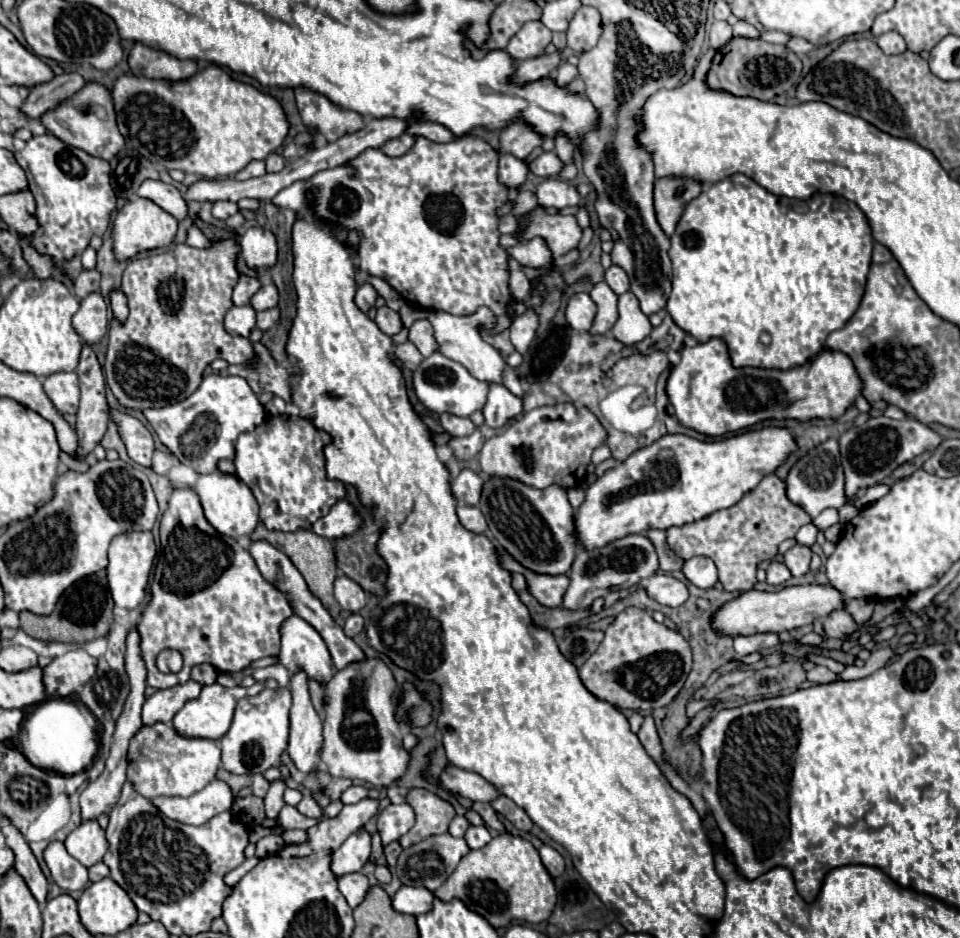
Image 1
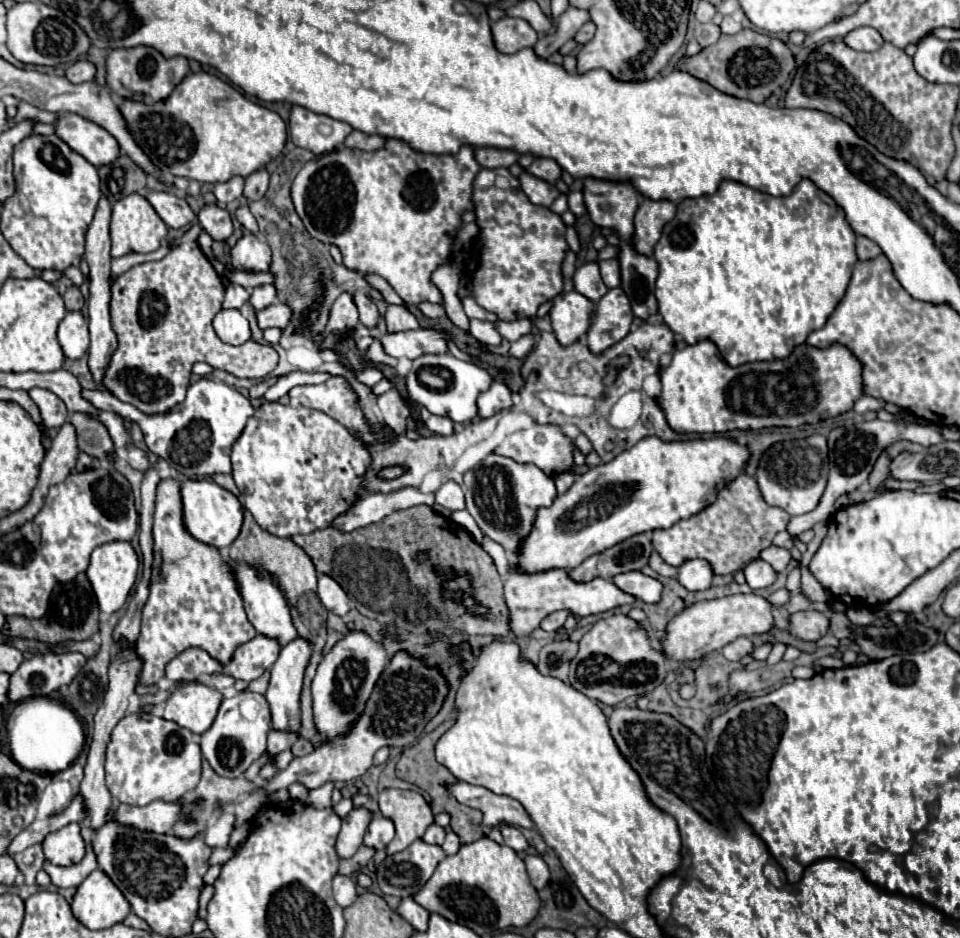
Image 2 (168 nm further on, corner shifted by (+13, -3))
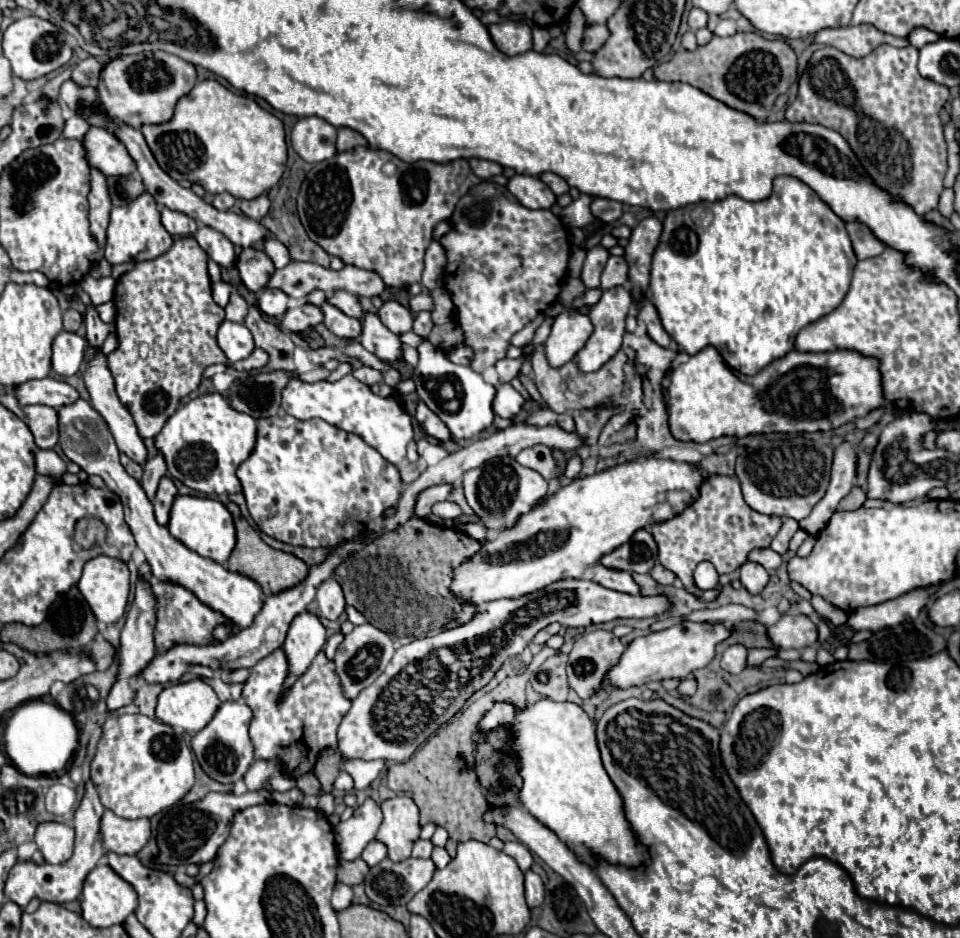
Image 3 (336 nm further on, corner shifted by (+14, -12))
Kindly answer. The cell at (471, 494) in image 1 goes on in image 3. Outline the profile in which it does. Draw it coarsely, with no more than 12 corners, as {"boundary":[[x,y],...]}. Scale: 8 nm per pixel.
{"boundary":[[450,500],[432,506],[432,514],[442,520],[454,520],[462,514]]}

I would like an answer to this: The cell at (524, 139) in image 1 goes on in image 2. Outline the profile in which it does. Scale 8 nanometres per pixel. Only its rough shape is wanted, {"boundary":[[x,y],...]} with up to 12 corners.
{"boundary":[[477,147],[475,159],[481,167],[511,167],[517,151]]}

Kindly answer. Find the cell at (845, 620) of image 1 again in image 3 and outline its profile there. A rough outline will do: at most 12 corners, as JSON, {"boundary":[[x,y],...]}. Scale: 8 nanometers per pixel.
{"boundary":[[784,614],[768,626],[780,650],[816,644],[816,624],[802,614]]}

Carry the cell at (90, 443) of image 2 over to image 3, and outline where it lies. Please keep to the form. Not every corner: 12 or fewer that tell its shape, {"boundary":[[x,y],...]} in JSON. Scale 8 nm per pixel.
{"boundary":[[58,408],[60,448],[120,496],[152,576],[236,626],[262,606],[254,580],[180,544],[122,468],[106,420]]}

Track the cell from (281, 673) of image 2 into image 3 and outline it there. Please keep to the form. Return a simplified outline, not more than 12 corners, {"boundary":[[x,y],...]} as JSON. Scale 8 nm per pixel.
{"boundary":[[314,612],[292,620],[282,646],[290,664],[286,688],[326,644]]}

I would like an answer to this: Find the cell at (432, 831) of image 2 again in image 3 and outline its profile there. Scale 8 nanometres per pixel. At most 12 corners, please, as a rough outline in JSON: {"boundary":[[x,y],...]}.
{"boundary":[[416,840],[412,858],[430,858],[432,842]]}

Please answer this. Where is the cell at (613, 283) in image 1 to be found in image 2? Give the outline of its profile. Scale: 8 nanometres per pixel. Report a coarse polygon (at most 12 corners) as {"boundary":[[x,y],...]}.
{"boundary":[[599,261],[601,277],[607,289],[619,285],[619,261]]}

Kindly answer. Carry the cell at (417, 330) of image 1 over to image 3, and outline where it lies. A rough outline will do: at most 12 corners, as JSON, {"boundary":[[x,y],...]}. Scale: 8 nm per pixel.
{"boundary":[[396,300],[378,310],[382,324],[396,334],[412,330],[412,312]]}

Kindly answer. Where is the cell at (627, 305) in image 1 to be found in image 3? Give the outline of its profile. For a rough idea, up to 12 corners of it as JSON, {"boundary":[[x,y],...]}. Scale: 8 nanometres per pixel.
{"boundary":[[624,286],[592,306],[594,332],[576,354],[596,372],[618,352],[634,298]]}

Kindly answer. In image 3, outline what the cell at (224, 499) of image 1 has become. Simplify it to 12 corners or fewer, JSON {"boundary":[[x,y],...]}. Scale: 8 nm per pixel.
{"boundary":[[176,496],[168,530],[218,564],[236,544],[220,500]]}

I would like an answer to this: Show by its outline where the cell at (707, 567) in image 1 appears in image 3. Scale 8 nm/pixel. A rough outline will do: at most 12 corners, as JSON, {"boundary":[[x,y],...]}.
{"boundary":[[712,562],[696,566],[694,580],[702,590],[718,586]]}

